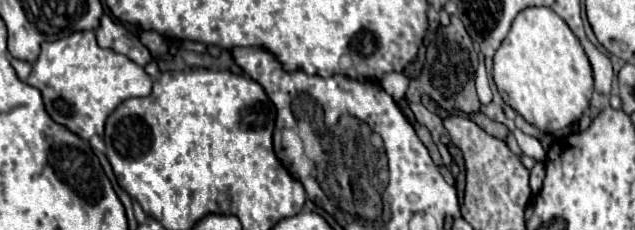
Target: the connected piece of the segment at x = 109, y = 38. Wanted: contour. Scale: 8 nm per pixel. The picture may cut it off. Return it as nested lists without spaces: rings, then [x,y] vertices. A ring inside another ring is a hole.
[[[109,16],[101,18],[101,26],[97,28],[95,34],[97,34],[97,42],[101,48],[115,50],[117,54],[127,56],[139,66],[147,66],[153,60],[151,52],[141,44],[141,40],[129,30],[125,30],[123,24],[117,24]]]

